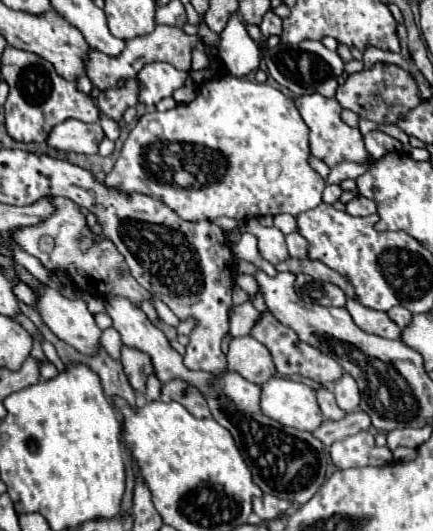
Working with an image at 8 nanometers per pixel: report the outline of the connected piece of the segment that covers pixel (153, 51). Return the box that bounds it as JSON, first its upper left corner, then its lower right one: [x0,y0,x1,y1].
[88,26,216,90]

